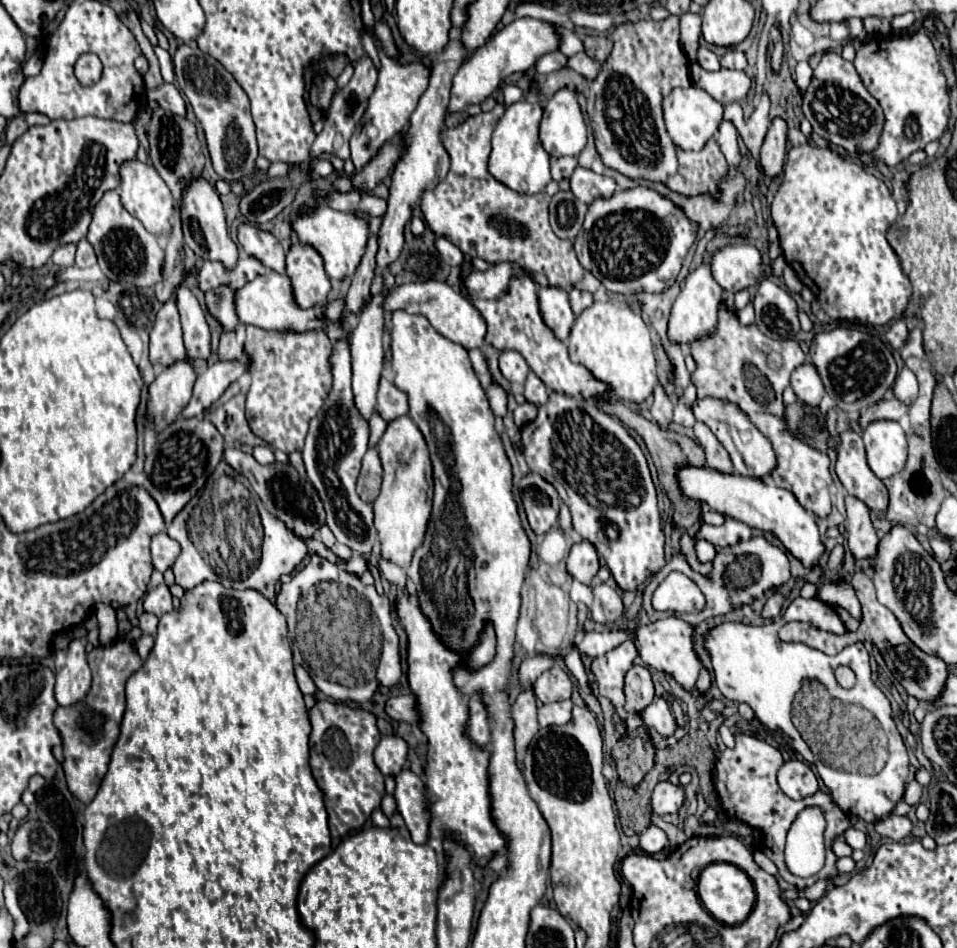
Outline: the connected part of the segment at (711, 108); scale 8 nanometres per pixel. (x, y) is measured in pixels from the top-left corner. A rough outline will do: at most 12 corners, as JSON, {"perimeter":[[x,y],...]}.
{"perimeter":[[697,87],[663,97],[675,147],[701,151],[723,121],[723,105]]}

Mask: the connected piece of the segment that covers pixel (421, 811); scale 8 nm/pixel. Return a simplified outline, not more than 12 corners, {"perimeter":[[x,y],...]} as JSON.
{"perimeter":[[413,771],[397,777],[397,809],[415,843],[429,841],[425,783]]}

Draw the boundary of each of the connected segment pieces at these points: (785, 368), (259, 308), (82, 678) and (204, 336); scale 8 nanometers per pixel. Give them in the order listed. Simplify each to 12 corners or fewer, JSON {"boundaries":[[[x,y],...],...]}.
{"boundaries":[[[721,309],[695,339],[697,397],[741,409],[773,445],[775,485],[831,513],[827,453],[793,437],[783,389],[805,363]],[[273,271],[237,291],[243,325],[325,329],[325,303],[301,309]],[[85,643],[55,651],[55,699],[81,701],[91,685]],[[175,287],[187,355],[211,355],[211,329],[199,301]]]}

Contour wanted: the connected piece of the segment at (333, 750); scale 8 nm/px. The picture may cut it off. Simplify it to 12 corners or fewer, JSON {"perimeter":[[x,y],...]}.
{"perimeter":[[309,709],[311,769],[335,845],[385,795],[377,719]]}

